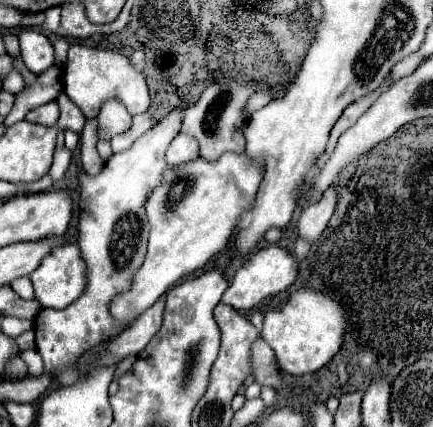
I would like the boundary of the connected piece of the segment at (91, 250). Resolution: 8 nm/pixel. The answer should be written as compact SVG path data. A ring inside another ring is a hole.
M189 82L187 94L183 94L189 96L187 102L181 100L181 106L171 110L167 116L159 118L159 122L141 138L137 138L131 148L113 154L99 176L83 174L79 178L83 210L79 220L79 246L87 262L87 288L83 296L79 296L63 310L43 308L33 324L35 344L37 350L41 344L41 358L45 362L45 370L57 374L63 386L75 384L79 380L79 374L75 370L69 370L69 364L73 364L83 352L115 338L125 330L123 322L111 316L109 306L117 294L127 292L127 288L131 288L133 276L145 260L149 234L145 200L151 194L151 188L155 188L161 180L167 146L181 132L183 110L195 106L205 88L207 82Z

